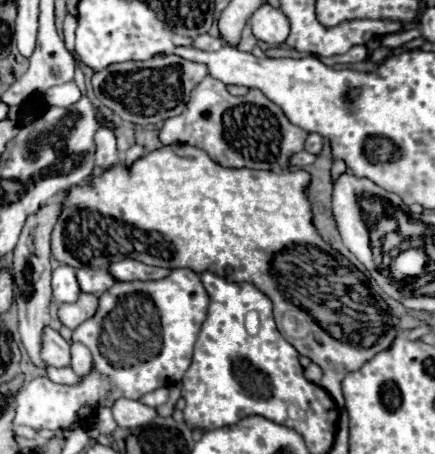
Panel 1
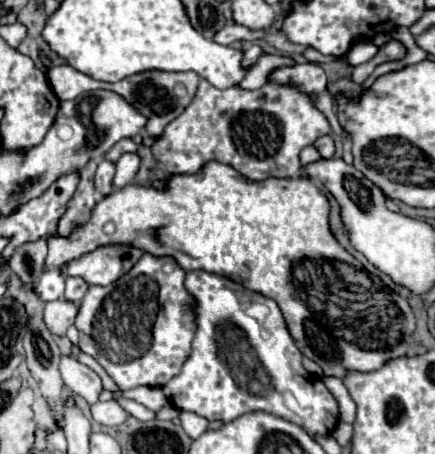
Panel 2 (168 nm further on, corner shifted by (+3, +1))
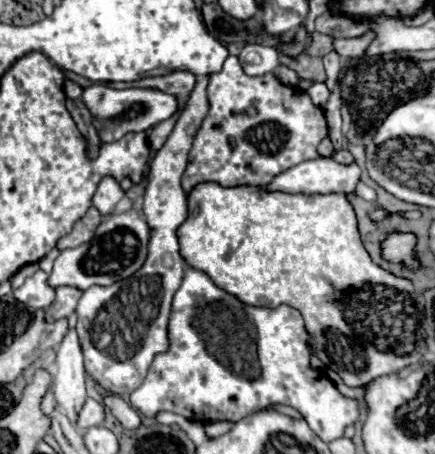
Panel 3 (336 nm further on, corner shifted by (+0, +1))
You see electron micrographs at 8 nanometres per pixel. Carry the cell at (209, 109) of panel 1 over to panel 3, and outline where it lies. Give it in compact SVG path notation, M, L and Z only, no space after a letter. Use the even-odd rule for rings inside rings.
M228 57L220 73L208 77L208 115L192 141L188 153L188 167L182 175L182 189L188 193L194 185L204 181L216 181L222 187L234 185L260 185L266 187L278 173L306 161L316 159L318 143L328 135L324 111L316 107L308 93L280 83L272 73L262 77L250 77L242 71L238 57Z

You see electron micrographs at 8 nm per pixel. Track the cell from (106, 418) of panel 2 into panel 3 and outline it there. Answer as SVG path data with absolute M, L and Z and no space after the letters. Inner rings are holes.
M88 399L86 405L82 407L80 415L78 415L78 421L76 421L76 427L78 429L88 429L88 427L94 427L94 425L102 425L106 419L106 411L104 411L104 405L94 401L94 399Z

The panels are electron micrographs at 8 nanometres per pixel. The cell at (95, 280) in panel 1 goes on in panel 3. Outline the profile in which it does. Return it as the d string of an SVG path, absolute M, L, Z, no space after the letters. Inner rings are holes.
M58 287L54 303L46 311L46 319L56 321L62 317L68 317L76 309L80 295L82 295L82 291L78 287Z

